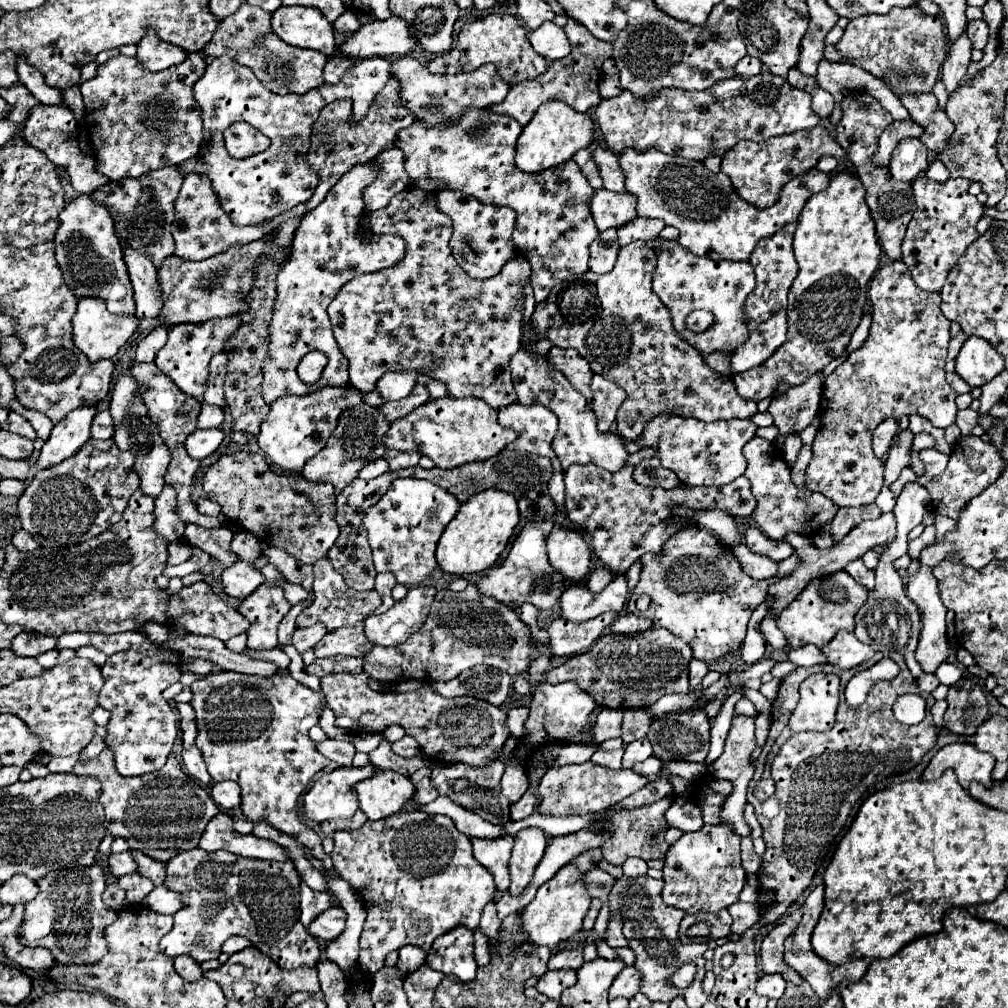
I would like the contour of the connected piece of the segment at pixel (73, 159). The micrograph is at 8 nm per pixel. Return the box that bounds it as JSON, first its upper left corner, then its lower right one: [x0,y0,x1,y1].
[23,106,109,194]

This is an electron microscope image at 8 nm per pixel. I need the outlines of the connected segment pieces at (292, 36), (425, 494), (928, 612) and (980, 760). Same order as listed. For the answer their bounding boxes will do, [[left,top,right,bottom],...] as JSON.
[[271,6,335,56],[363,478,461,586],[907,566,949,672],[921,742,995,788]]

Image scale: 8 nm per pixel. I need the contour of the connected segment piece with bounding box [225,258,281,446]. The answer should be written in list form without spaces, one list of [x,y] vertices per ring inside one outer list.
[[[261,258],[259,260],[259,274],[257,280],[253,284],[253,290],[249,294],[249,310],[241,312],[241,326],[239,332],[235,332],[235,336],[231,340],[227,340],[227,384],[225,384],[225,398],[227,398],[227,406],[233,414],[233,442],[237,446],[245,446],[257,440],[259,436],[259,428],[263,418],[269,412],[269,406],[265,404],[265,400],[261,398],[261,384],[257,384],[263,378],[261,372],[261,364],[265,360],[265,350],[269,344],[269,324],[273,318],[273,306],[275,306],[275,298],[277,298],[277,270],[279,270],[279,262],[273,262],[269,258]]]

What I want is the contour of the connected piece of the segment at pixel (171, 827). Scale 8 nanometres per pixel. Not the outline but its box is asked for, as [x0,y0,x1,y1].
[73,748,219,862]

